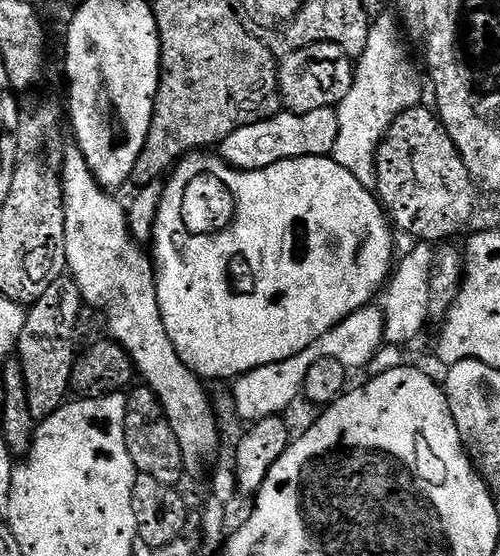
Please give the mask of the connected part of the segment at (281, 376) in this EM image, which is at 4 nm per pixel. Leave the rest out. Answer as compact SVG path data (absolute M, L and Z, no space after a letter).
M366 307L343 319L327 335L323 335L307 351L299 351L286 361L271 363L267 367L253 369L232 382L233 405L246 423L254 423L265 417L284 414L284 409L302 392L305 376L311 363L319 363L321 357L330 357L343 363L346 370L361 369L377 353L385 341L385 315L377 307Z

